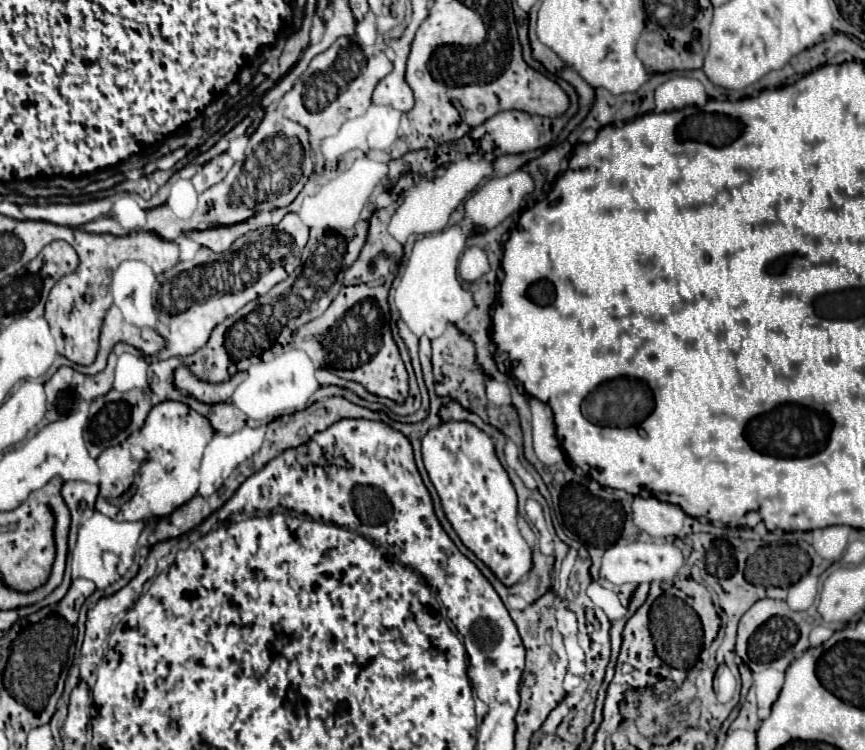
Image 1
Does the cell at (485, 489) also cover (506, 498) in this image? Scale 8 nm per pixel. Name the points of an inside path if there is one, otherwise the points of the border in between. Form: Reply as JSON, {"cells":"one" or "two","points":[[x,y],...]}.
{"cells":"one","points":[[492,499]]}

